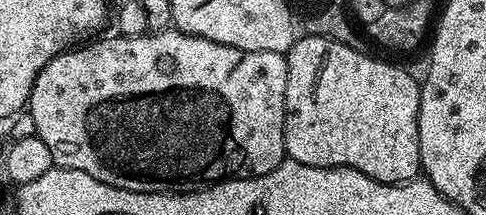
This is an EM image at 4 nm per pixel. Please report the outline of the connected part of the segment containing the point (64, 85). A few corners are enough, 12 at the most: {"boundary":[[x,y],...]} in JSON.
{"boundary":[[179,32],[51,58],[56,167],[180,192],[287,159],[282,53]]}

